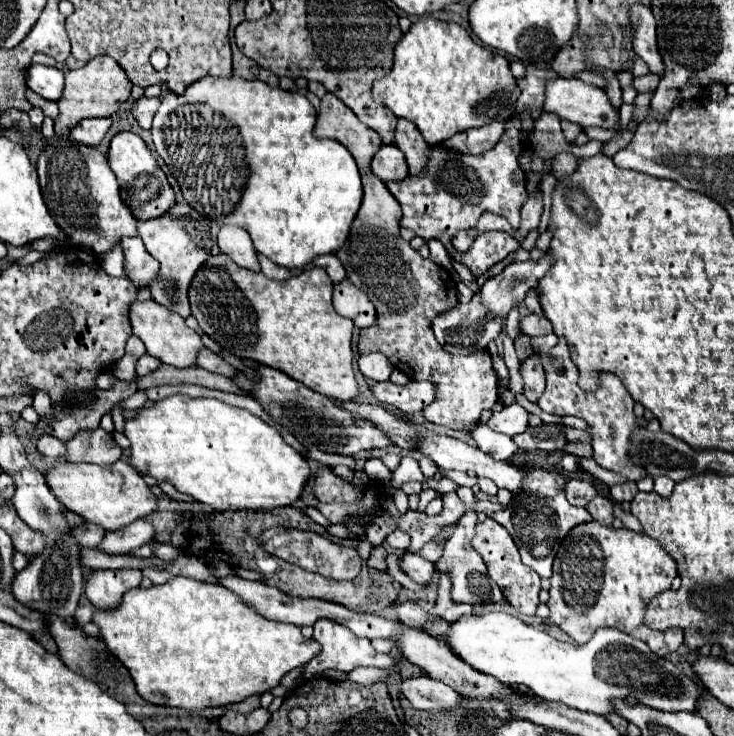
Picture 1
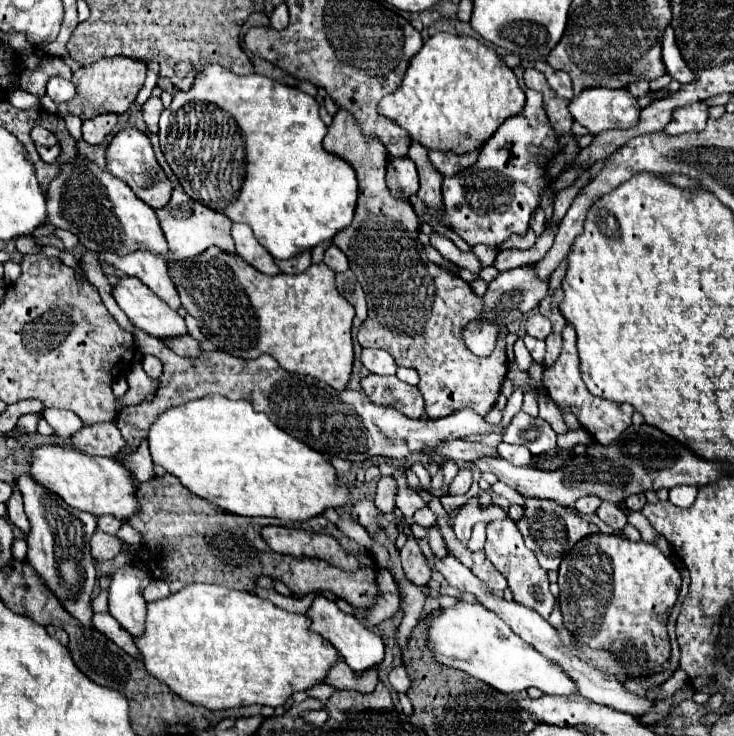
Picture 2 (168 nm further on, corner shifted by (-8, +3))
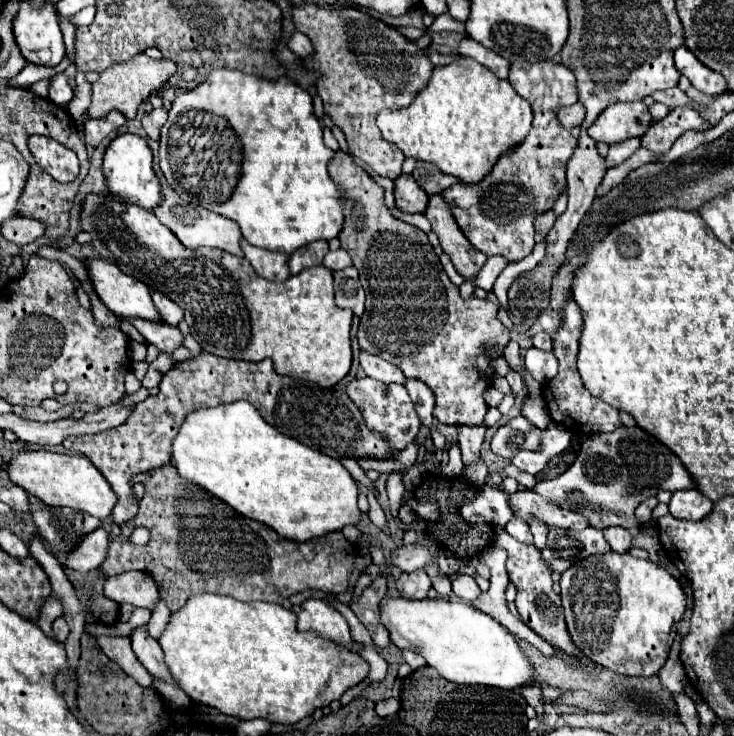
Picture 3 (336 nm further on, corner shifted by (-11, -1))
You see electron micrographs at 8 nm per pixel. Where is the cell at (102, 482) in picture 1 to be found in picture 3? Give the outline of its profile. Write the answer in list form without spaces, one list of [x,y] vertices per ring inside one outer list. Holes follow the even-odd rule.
[[[16,452],[8,468],[10,480],[16,486],[22,486],[26,492],[38,496],[48,506],[68,506],[74,510],[88,512],[100,520],[108,518],[114,510],[118,496],[100,474],[100,470],[80,454],[58,454],[58,452]]]

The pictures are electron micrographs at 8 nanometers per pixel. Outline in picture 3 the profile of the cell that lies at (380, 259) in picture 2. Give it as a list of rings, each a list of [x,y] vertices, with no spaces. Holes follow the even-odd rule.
[[[338,150],[328,162],[328,170],[344,192],[350,194],[350,210],[338,238],[340,248],[352,256],[354,268],[360,272],[360,284],[366,290],[366,312],[358,328],[360,348],[396,364],[406,378],[422,380],[434,392],[434,418],[442,424],[482,424],[488,412],[484,392],[492,386],[496,376],[494,360],[502,356],[486,356],[484,344],[494,342],[494,350],[504,350],[510,342],[510,332],[496,316],[498,306],[486,298],[460,296],[458,286],[454,286],[442,270],[428,236],[420,228],[410,226],[390,214],[384,204],[384,188],[362,166],[358,166],[350,154]]]

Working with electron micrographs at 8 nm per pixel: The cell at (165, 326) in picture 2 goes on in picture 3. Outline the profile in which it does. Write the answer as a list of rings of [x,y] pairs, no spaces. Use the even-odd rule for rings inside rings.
[[[96,256],[86,260],[86,266],[90,268],[90,278],[94,282],[96,294],[100,296],[100,300],[106,304],[106,308],[110,312],[114,312],[120,318],[142,318],[148,322],[164,322],[164,320],[160,320],[160,312],[156,312],[156,306],[152,304],[150,288],[142,280],[124,274],[118,266],[110,264],[102,258],[96,258]]]

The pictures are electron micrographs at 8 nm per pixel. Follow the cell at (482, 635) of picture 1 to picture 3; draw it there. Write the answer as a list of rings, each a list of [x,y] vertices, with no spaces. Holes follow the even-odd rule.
[[[384,598],[380,602],[382,624],[390,630],[390,640],[398,648],[408,648],[426,658],[440,676],[456,684],[484,684],[504,690],[532,686],[534,666],[520,648],[518,640],[492,616],[462,600],[408,600]]]

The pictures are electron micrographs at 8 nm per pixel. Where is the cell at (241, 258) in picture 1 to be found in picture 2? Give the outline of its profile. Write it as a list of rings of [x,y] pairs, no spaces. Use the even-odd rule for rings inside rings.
[[[233,224],[231,236],[235,240],[237,254],[241,258],[245,258],[253,268],[257,268],[259,272],[269,274],[269,276],[275,276],[275,274],[281,272],[277,268],[273,256],[257,242],[257,238],[253,236],[253,230],[249,226],[245,226],[245,224]]]

